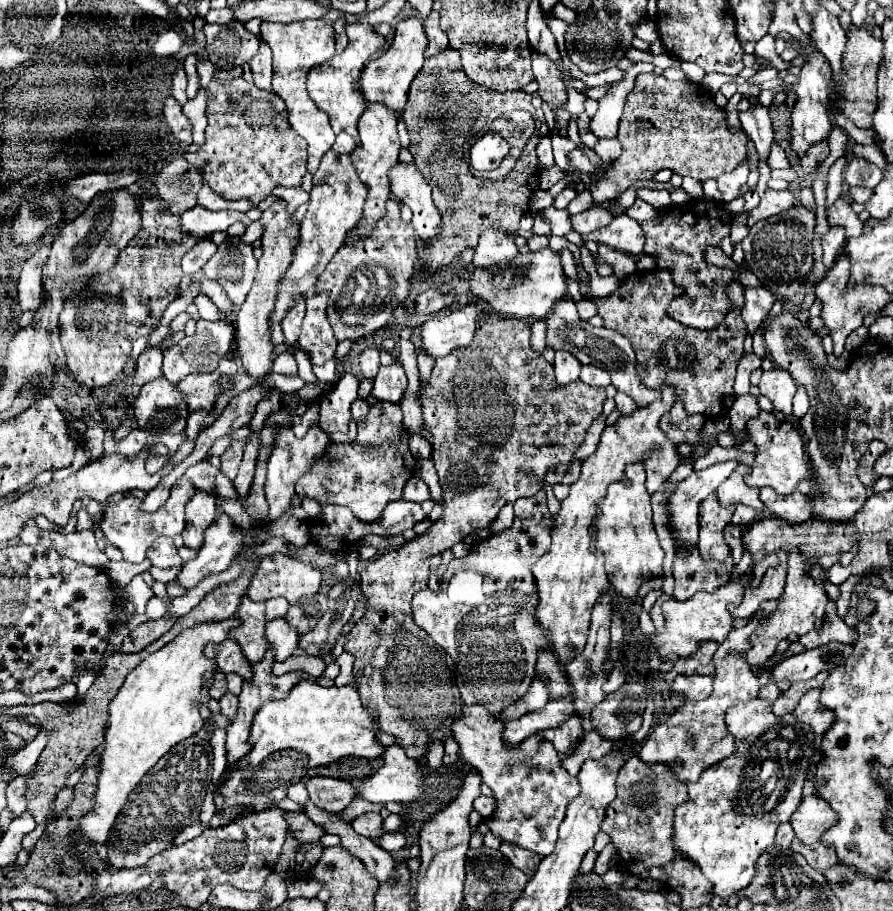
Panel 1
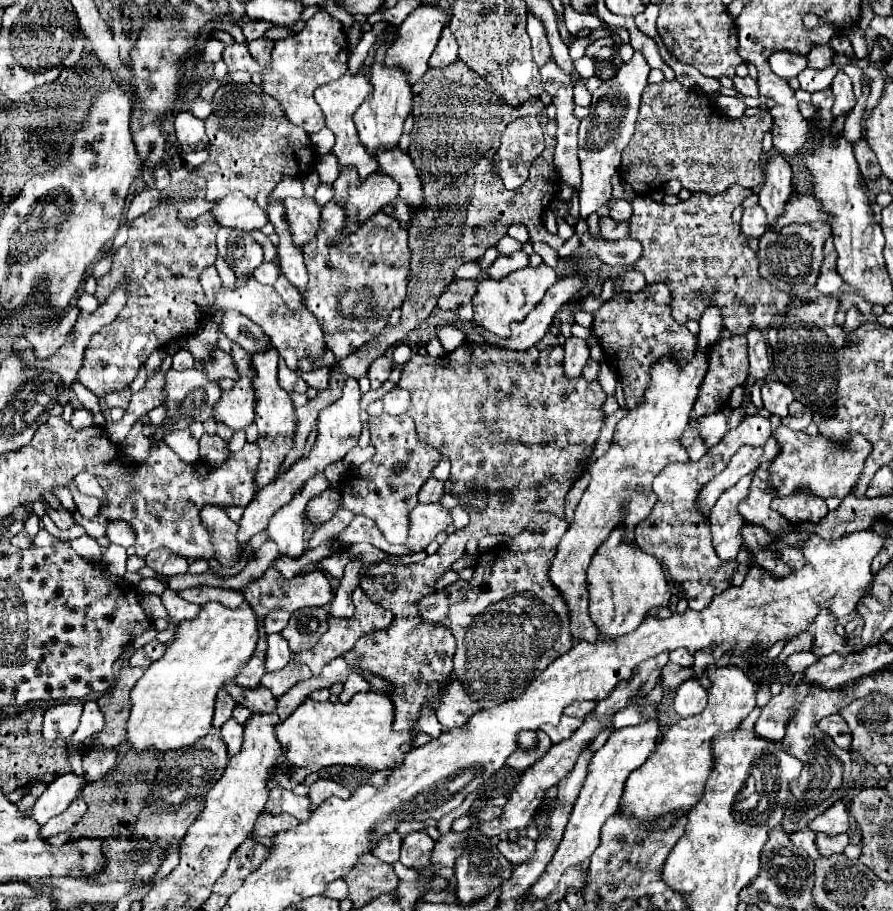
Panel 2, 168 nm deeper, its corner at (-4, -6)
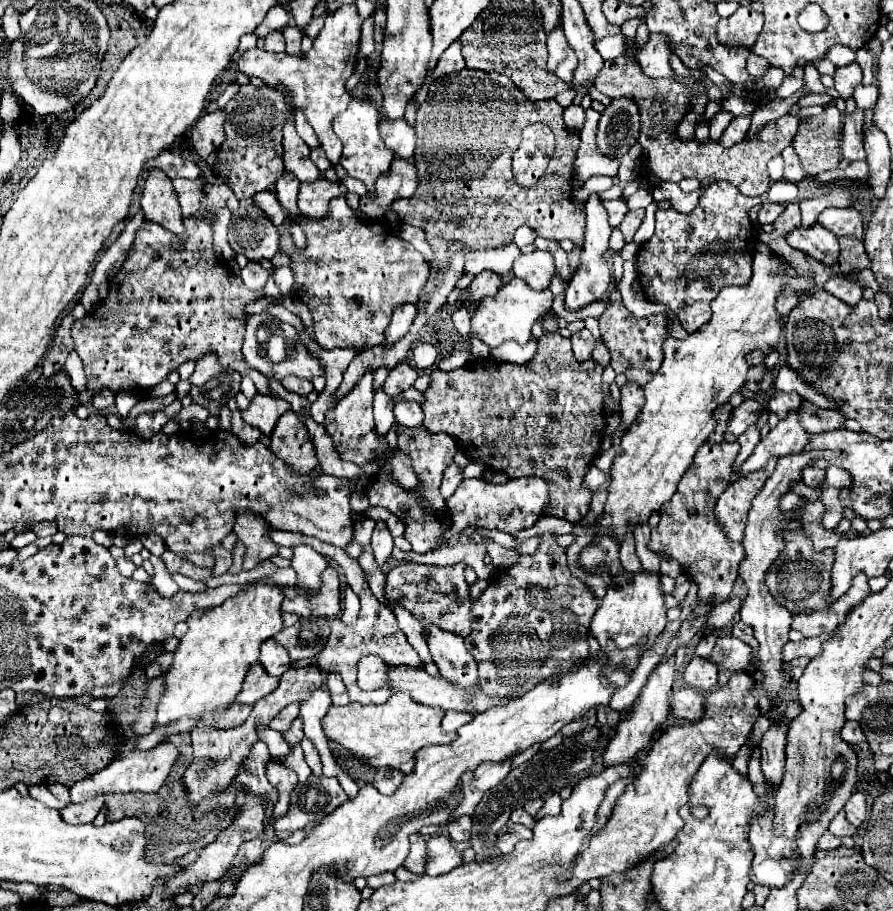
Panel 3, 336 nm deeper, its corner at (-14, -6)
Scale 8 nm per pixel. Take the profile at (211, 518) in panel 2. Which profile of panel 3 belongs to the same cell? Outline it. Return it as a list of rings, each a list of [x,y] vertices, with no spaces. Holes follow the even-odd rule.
[[[239,512],[233,532],[247,546],[247,554],[245,554],[245,562],[243,562],[245,570],[253,570],[259,562],[275,556],[279,550],[279,546],[269,538],[267,520],[259,514]]]

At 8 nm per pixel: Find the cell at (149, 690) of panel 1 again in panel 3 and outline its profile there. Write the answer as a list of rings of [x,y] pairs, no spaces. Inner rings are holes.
[[[257,582],[257,586],[241,590],[221,606],[195,610],[187,618],[189,630],[173,654],[173,668],[165,674],[167,692],[157,708],[157,726],[165,726],[183,716],[221,712],[235,700],[249,666],[259,658],[261,642],[283,630],[283,598],[279,586]]]

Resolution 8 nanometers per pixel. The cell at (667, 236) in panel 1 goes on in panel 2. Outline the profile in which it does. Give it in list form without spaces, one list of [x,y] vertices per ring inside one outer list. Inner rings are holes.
[[[733,184],[723,194],[710,196],[706,193],[694,192],[689,200],[675,205],[657,204],[645,194],[637,196],[631,202],[633,216],[631,216],[629,236],[643,244],[643,254],[633,268],[641,270],[649,284],[665,282],[669,286],[673,294],[671,300],[673,318],[679,324],[685,324],[687,320],[699,320],[701,314],[705,312],[705,306],[721,306],[721,314],[723,314],[723,322],[727,322],[727,330],[731,334],[747,334],[751,326],[757,326],[761,330],[767,328],[773,316],[781,314],[791,302],[789,294],[777,290],[775,286],[769,286],[769,282],[761,278],[757,270],[757,256],[747,248],[747,238],[741,234],[739,224],[735,224],[731,218],[731,212],[752,193],[751,189]]]

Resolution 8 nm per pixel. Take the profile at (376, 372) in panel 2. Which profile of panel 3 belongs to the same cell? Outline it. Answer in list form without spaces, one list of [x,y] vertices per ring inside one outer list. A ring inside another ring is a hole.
[[[399,362],[399,366],[395,366],[389,376],[387,376],[387,382],[385,382],[385,392],[389,396],[399,396],[403,394],[407,388],[413,386],[413,382],[417,380],[417,370],[407,364],[407,362]]]

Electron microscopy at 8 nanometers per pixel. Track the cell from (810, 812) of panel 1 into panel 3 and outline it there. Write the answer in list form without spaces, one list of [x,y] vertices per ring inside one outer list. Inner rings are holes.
[[[855,792],[855,794],[851,794],[851,798],[849,798],[847,804],[845,804],[847,820],[849,820],[853,826],[861,826],[861,822],[863,822],[865,816],[867,816],[865,798],[867,798],[867,792]]]

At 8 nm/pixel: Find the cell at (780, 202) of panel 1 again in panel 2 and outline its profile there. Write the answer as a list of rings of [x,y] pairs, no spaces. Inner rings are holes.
[[[793,192],[791,198],[785,202],[783,214],[775,220],[775,224],[769,226],[769,230],[781,230],[791,222],[803,222],[803,224],[825,222],[827,218],[829,214],[819,210],[819,202],[813,196],[799,196]]]

